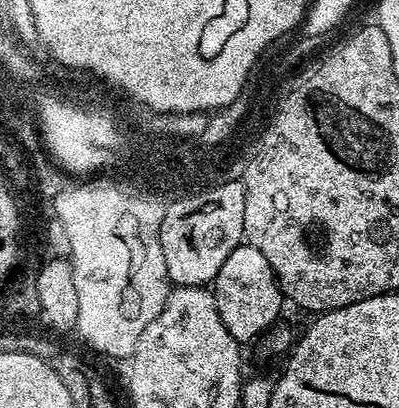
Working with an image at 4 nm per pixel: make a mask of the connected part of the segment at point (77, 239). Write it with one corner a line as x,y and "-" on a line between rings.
45,163
39,164
39,167
34,166
33,171
29,172
29,176
33,176
33,183
38,182
45,196
51,198
56,221
63,224
67,240
71,243
69,259
79,301
76,333
91,349
101,354
111,358
132,357
143,329
158,318
171,289
170,280
166,276
166,260
159,240
161,229
157,227
157,224
160,224
161,212
151,202
125,194
121,188
117,188
111,182
77,186
73,179
57,176
57,174
48,175

